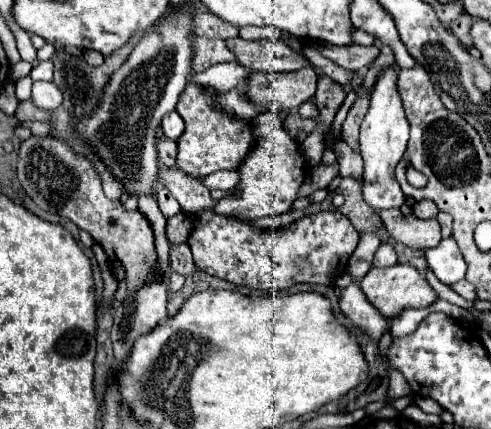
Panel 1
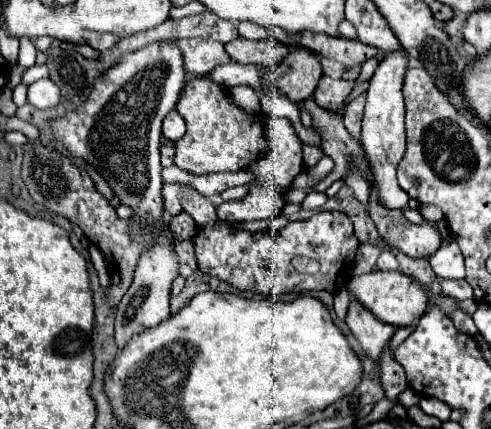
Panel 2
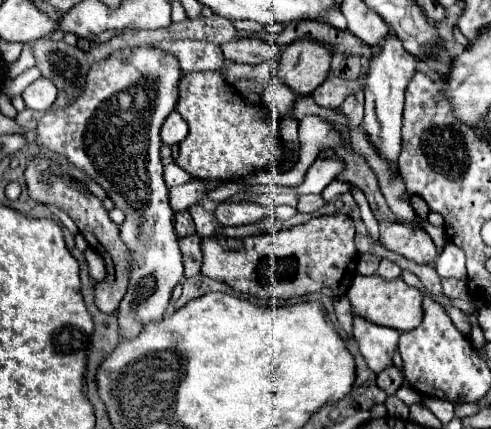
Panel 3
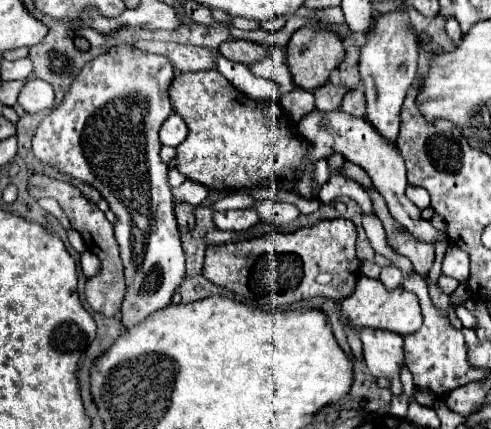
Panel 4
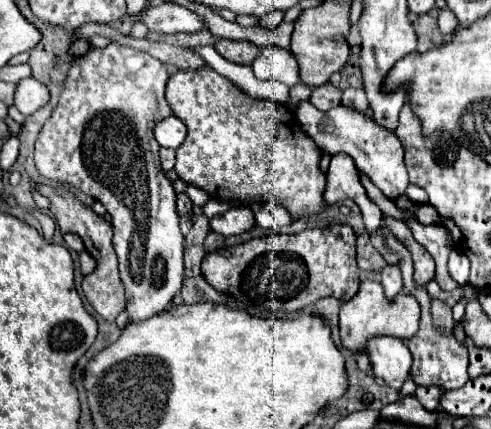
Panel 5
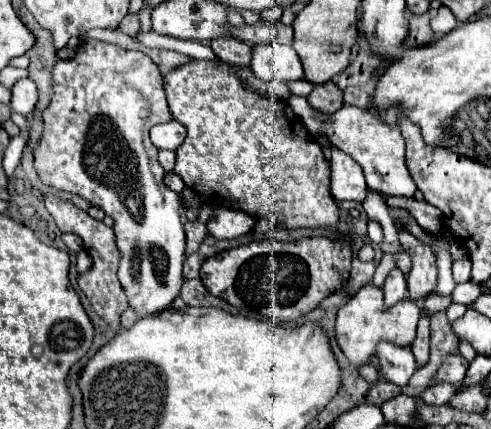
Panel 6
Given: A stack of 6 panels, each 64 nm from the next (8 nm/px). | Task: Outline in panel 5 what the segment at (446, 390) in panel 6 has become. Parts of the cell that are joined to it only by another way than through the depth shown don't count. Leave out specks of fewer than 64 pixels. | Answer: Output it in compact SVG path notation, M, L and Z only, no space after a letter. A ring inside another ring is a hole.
M417 386L415 397L428 411L434 411L434 408L440 404L440 396L444 392L438 386Z

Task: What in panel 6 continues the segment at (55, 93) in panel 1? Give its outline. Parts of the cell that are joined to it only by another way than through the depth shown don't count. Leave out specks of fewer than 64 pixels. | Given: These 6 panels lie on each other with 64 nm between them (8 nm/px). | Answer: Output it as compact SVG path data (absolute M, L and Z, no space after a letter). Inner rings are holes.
M24 78L24 80L18 80L12 88L12 110L22 114L22 116L30 116L36 108L36 102L38 102L38 88L36 84L30 80L30 78Z

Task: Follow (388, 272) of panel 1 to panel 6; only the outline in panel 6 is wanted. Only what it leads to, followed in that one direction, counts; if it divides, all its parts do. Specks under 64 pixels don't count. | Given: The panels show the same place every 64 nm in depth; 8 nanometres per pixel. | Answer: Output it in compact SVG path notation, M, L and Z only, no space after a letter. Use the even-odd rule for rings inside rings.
M374 284L362 286L356 296L352 296L338 312L336 318L336 340L346 358L350 360L352 366L362 366L370 362L376 350L376 342L388 340L394 342L396 346L408 346L416 338L416 324L420 318L420 308L416 302L404 298L398 304L386 308L382 300L382 290Z

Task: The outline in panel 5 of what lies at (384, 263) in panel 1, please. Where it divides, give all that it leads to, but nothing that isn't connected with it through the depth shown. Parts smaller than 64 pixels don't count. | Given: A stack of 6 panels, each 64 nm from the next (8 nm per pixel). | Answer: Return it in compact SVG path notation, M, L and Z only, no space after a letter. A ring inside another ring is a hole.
M384 226L384 234L386 234L386 244L390 250L402 254L402 264L400 268L398 266L386 266L382 268L382 280L380 284L384 286L384 292L388 298L394 298L396 294L400 294L402 290L410 292L422 306L422 318L420 318L420 330L406 340L408 344L408 350L412 354L412 368L410 368L410 374L414 378L414 382L418 386L438 386L442 390L454 390L454 388L460 388L464 386L470 376L468 376L468 352L466 352L466 346L456 340L454 336L444 336L444 334L438 334L434 322L432 322L432 314L430 314L430 296L428 296L428 290L420 284L414 282L414 272L412 272L412 260L408 256L408 250L396 242L396 238L390 234L390 230ZM402 270L402 274L400 274ZM404 282L404 286L402 286Z

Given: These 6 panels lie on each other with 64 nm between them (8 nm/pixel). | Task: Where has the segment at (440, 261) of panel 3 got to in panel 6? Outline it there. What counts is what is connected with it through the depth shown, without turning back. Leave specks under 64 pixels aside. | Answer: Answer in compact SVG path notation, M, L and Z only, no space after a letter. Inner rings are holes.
M460 258L460 260L454 260L452 264L452 276L454 280L460 284L460 282L468 282L470 280L470 260L468 258Z

